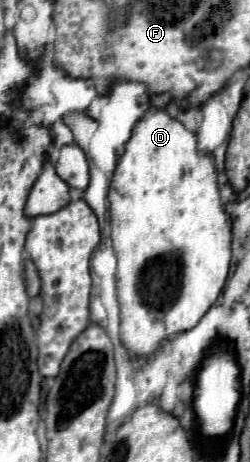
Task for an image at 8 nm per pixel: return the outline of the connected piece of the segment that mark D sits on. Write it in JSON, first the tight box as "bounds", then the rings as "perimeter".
{"bounds":[107,106,233,356],"perimeter":[[[151,106],[137,120],[125,152],[119,156],[107,198],[111,242],[117,256],[121,340],[129,354],[149,356],[171,334],[191,330],[219,298],[231,266],[233,220],[219,196],[213,156],[199,152],[197,134],[169,116],[165,106]]]}

